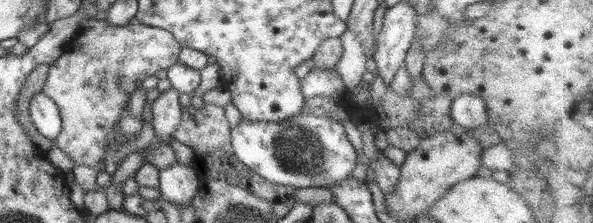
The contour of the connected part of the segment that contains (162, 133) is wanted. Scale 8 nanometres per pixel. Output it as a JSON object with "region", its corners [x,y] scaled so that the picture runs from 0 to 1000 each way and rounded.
{"region":[[[288,390],[273,413],[261,439],[255,493],[261,583],[260,628],[272,646],[285,641],[295,601],[295,578],[302,570],[309,511],[309,475],[302,462],[302,408]]]}

